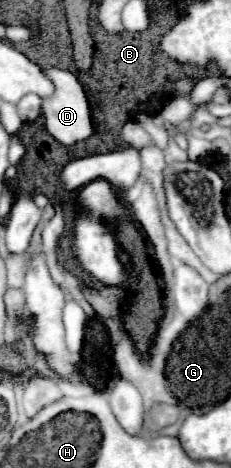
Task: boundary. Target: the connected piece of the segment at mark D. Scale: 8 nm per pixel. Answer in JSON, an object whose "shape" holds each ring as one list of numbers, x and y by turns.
{"shape":[[49,68,45,72,53,80,53,84,55,84,55,96,49,96,47,100,43,100,43,116,45,116,47,132,55,140,59,140,61,144,65,144,65,146,81,142,81,140,87,140,93,134,93,122,91,122,89,100,87,100,87,94,85,94,81,82,69,70]]}

